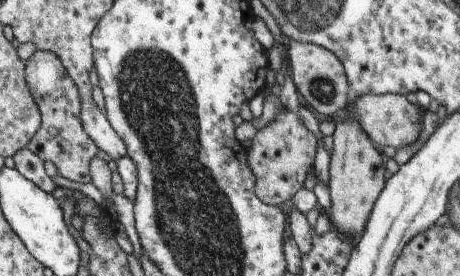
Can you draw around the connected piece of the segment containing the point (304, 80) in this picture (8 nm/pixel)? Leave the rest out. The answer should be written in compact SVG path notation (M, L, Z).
M287 39L286 51L294 85L306 105L310 105L316 113L326 115L326 117L346 109L351 97L349 83L342 61L332 51L318 44L290 39Z

